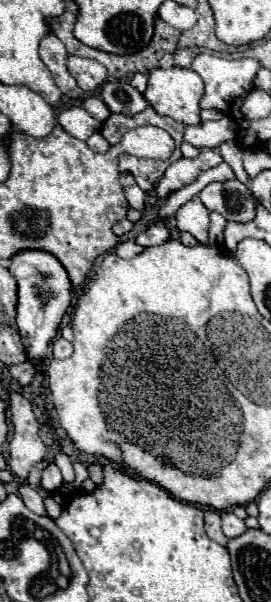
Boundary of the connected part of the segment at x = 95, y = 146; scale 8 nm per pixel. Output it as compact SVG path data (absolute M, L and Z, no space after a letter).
M100 132L92 134L92 136L86 140L86 144L88 144L94 152L106 152L106 150L110 148L110 144L104 140L104 136L102 136Z

